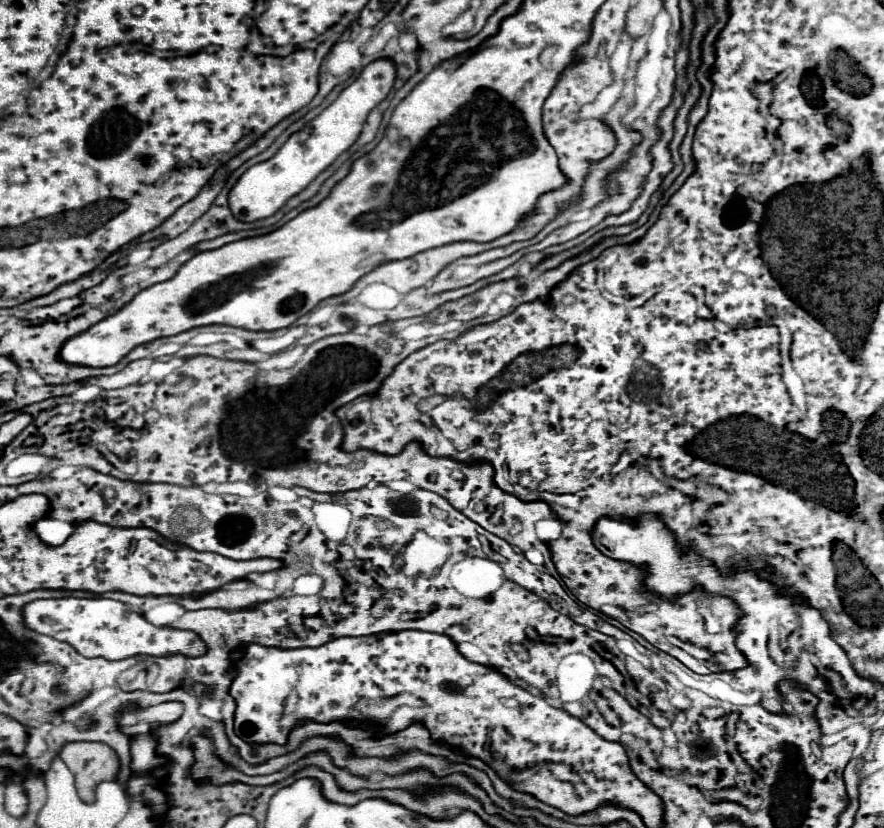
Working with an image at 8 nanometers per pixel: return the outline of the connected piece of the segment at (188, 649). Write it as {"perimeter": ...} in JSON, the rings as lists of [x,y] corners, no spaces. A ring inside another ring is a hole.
{"perimeter":[[[49,598],[35,600],[23,608],[23,624],[29,630],[47,634],[55,640],[71,644],[83,656],[103,656],[107,660],[121,660],[129,656],[167,656],[185,654],[201,656],[205,644],[195,632],[185,632],[169,626],[153,626],[141,614],[127,610],[123,602],[109,598]]]}

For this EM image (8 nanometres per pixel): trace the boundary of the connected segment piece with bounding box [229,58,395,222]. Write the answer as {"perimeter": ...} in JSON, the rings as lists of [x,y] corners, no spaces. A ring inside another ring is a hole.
{"perimeter":[[[381,58],[365,66],[359,78],[349,84],[329,108],[325,108],[317,118],[313,118],[309,126],[293,134],[271,160],[251,166],[239,178],[239,182],[229,192],[229,208],[233,216],[241,222],[269,218],[277,210],[281,210],[291,196],[303,192],[325,168],[329,168],[339,158],[339,154],[343,154],[355,144],[367,120],[367,114],[389,94],[393,82],[395,66],[391,60]]]}

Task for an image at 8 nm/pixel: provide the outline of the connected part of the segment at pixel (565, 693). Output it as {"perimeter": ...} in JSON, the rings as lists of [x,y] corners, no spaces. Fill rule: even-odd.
{"perimeter":[[[580,653],[570,654],[562,659],[556,678],[560,697],[558,701],[547,699],[551,706],[560,708],[563,703],[582,700],[592,689],[598,670],[604,670],[604,675],[609,679],[624,680],[609,661],[597,653],[595,655],[594,660]]]}

